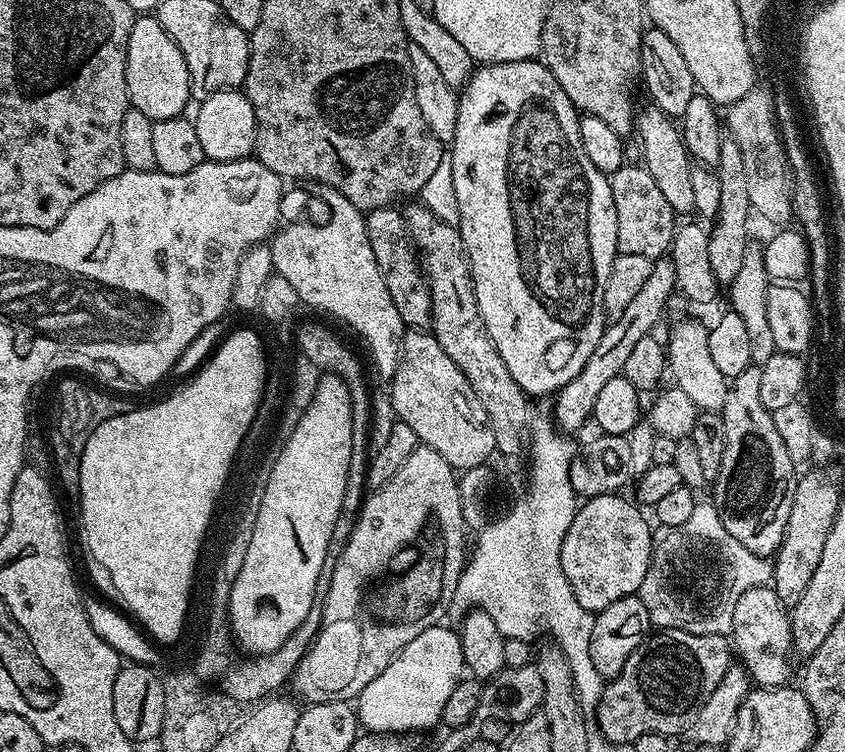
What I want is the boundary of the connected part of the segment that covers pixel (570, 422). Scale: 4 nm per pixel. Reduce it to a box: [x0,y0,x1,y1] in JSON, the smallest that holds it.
[555,258,677,434]

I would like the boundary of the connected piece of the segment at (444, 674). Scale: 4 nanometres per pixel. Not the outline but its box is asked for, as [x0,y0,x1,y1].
[358,626,465,733]

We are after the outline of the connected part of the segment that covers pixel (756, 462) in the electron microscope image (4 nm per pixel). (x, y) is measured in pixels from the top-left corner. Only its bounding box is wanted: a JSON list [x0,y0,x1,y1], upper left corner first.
[710,366,798,558]

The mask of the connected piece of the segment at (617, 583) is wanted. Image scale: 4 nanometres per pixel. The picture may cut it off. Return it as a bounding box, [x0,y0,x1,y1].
[562,494,653,613]

